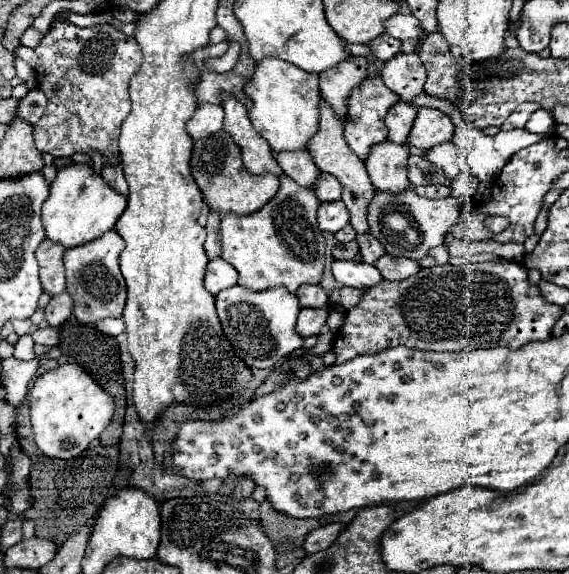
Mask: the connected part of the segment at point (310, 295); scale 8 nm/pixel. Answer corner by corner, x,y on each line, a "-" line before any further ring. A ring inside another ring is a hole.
305,285
305,287
299,287
299,291
295,295
297,295
301,307
325,309
329,305
327,295
325,295
325,291
323,291
321,285

